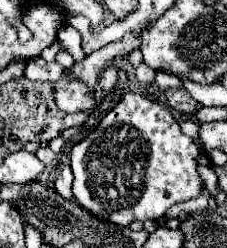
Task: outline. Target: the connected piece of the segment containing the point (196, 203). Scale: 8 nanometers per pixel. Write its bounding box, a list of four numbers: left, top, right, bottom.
[159,188,210,226]

